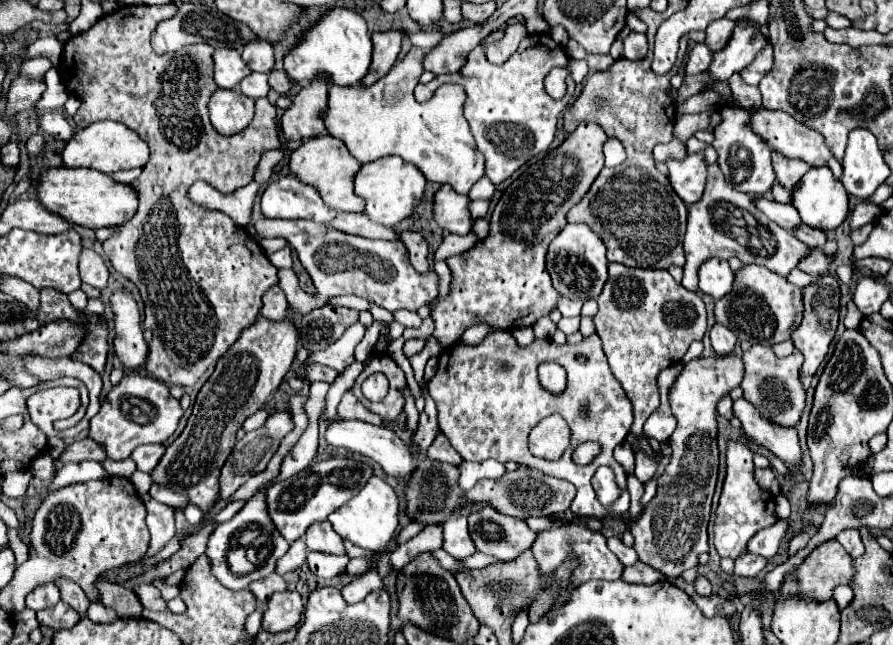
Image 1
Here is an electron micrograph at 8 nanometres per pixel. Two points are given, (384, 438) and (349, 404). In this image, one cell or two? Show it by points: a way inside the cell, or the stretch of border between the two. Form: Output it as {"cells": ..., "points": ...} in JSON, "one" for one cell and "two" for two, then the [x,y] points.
{"cells":"two","points":[[337,418],[343,420],[362,420],[363,422],[368,422],[369,424],[384,425]]}

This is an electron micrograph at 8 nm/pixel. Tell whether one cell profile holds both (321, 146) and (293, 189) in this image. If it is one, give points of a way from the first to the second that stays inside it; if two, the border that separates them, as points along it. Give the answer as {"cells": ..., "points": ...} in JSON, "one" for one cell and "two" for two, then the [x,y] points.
{"cells":"two","points":[[290,175],[296,176],[305,184],[318,188],[323,200],[331,208],[335,207],[340,212]]}

